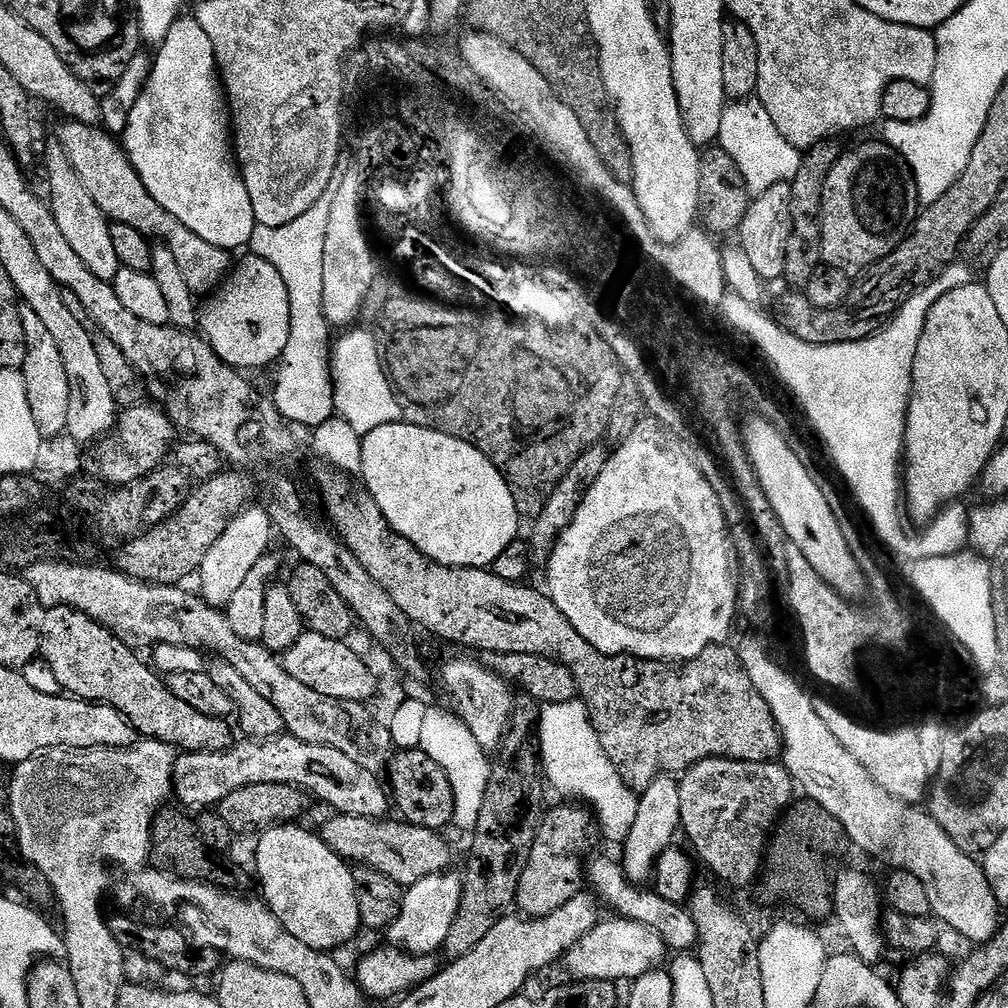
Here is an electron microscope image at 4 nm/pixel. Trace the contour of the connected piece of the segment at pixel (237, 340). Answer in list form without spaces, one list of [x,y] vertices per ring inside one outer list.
[[[263,262],[252,263],[256,264],[233,267],[230,272],[232,304],[236,313],[228,317],[228,300],[224,296],[217,295],[212,304],[212,324],[216,327],[216,337],[210,340],[212,349],[225,364],[237,370],[275,365],[283,357],[292,329],[290,294],[286,290],[286,282],[282,282],[282,274]]]

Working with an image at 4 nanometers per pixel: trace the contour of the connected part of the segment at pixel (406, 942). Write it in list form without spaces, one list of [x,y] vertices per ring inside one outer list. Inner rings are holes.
[[[447,870],[441,874],[426,876],[405,889],[400,909],[386,928],[390,940],[388,942],[393,947],[414,956],[431,956],[441,951],[466,887],[465,877],[462,878],[454,871]]]

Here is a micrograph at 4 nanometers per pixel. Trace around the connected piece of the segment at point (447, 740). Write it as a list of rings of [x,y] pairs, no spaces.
[[[429,707],[426,718],[422,721],[422,742],[419,751],[426,753],[450,778],[450,786],[454,790],[455,827],[471,830],[478,822],[478,814],[482,810],[482,802],[488,789],[489,757],[478,746],[474,734],[464,725],[455,711],[446,712],[442,708]]]

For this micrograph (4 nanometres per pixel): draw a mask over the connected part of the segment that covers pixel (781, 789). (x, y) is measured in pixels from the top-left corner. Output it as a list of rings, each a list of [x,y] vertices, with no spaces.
[[[711,756],[709,760],[700,760],[692,765],[687,772],[683,773],[678,780],[680,786],[680,823],[682,825],[682,832],[688,835],[688,840],[692,843],[694,851],[700,855],[700,860],[717,876],[720,880],[725,880],[728,884],[733,884],[736,888],[744,888],[755,885],[758,877],[762,871],[764,857],[770,833],[775,829],[779,819],[784,815],[786,809],[793,803],[794,795],[792,796],[792,784],[794,788],[794,778],[789,774],[788,769],[780,762],[769,762],[763,760],[762,762],[754,762],[753,760],[729,760],[726,756]]]

